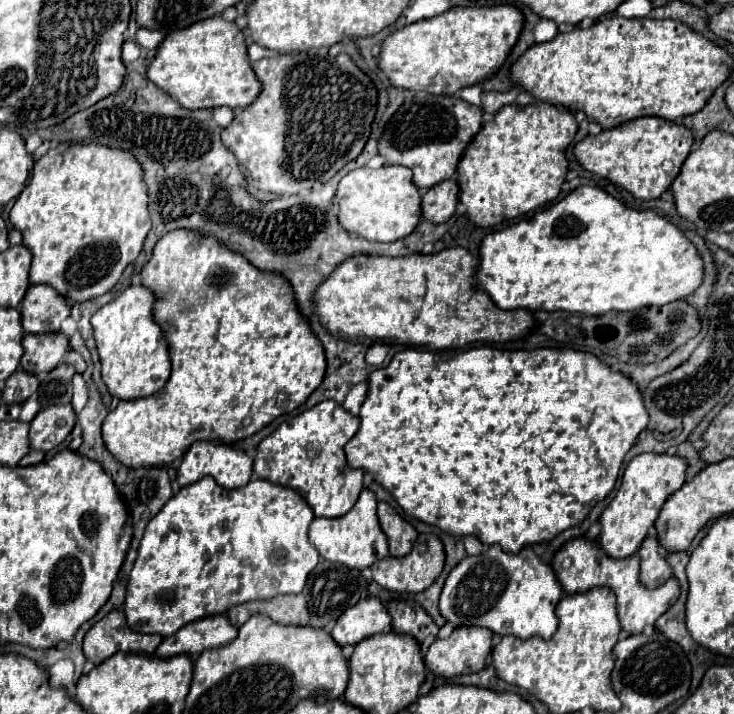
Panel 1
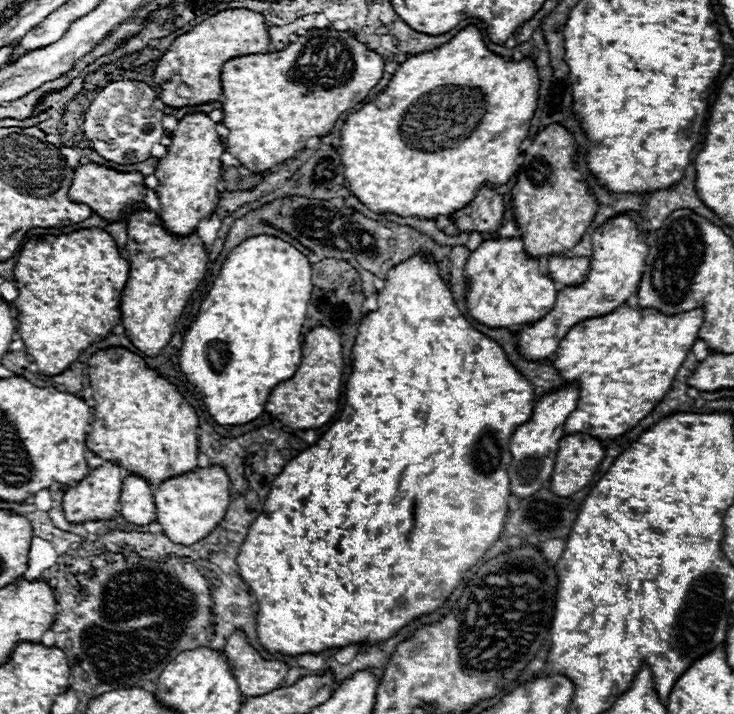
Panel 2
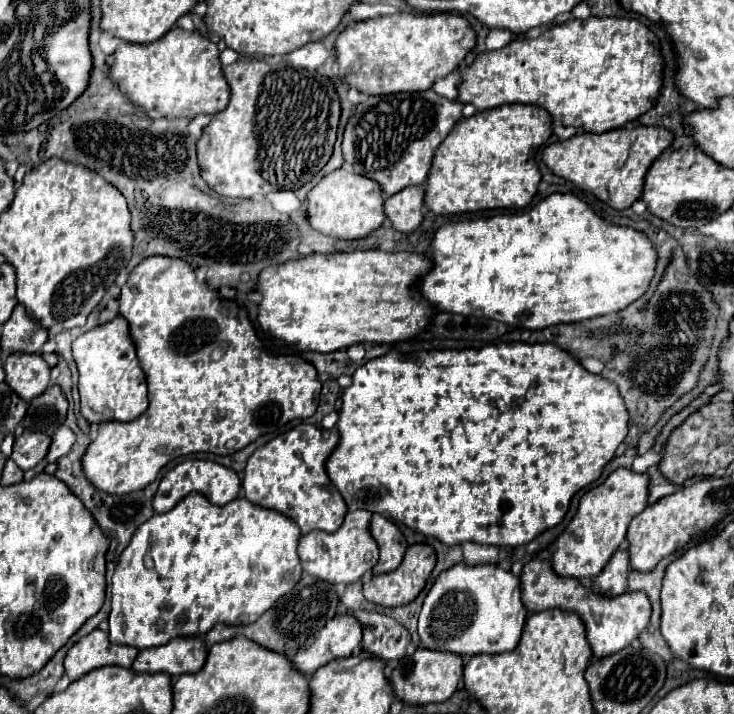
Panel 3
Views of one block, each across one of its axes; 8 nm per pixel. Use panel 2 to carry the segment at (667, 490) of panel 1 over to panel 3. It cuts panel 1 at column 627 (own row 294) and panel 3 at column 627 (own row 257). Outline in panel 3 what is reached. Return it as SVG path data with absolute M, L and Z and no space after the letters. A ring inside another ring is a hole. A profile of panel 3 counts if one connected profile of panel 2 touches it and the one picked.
M618 468L612 472L604 484L590 488L578 504L576 516L570 520L566 530L552 542L552 570L562 578L588 580L602 572L610 556L626 538L626 528L630 520L642 512L648 504L648 476L636 474L628 468Z

